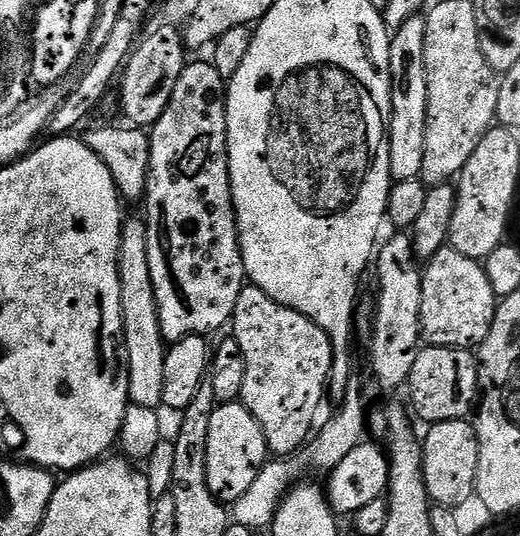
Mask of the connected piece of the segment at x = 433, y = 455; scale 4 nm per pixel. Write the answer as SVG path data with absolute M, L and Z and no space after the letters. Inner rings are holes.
M459 418L445 422L433 422L427 427L428 435L423 435L424 447L424 479L429 499L438 506L461 508L468 501L473 501L478 476L478 436L475 425L471 421Z

